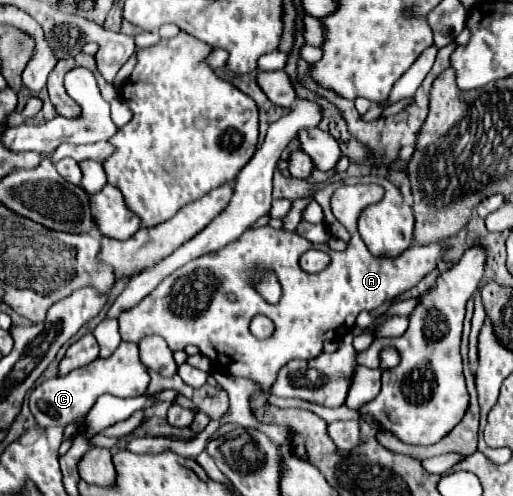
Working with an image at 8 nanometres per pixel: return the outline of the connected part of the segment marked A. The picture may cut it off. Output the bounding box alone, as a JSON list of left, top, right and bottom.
[119,185,449,391]

